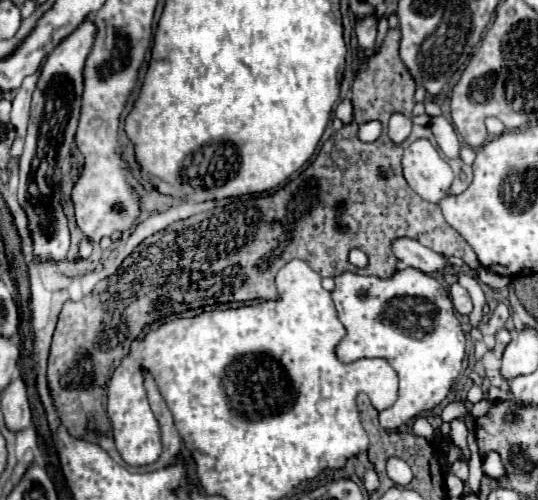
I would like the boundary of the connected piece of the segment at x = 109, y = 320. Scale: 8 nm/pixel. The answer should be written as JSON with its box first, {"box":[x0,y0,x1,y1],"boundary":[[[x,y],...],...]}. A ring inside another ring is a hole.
{"box":[48,28,482,456],"boundary":[[[396,28],[396,30],[388,30],[382,48],[372,58],[366,58],[360,52],[360,72],[352,86],[354,122],[346,124],[328,142],[324,142],[316,160],[298,178],[290,180],[286,186],[282,186],[274,194],[244,198],[238,202],[234,200],[234,202],[224,204],[222,210],[220,206],[216,206],[214,210],[200,212],[186,220],[170,224],[168,228],[146,238],[122,262],[116,274],[96,284],[90,296],[82,298],[80,302],[66,302],[62,306],[56,332],[52,338],[52,346],[50,346],[50,356],[48,356],[48,386],[50,386],[50,396],[58,412],[58,418],[70,436],[98,444],[102,450],[114,456],[116,446],[112,438],[112,424],[110,424],[110,418],[106,416],[106,396],[104,396],[106,384],[108,384],[112,370],[128,354],[130,342],[140,336],[142,328],[162,316],[214,306],[218,302],[220,304],[246,302],[254,298],[276,300],[278,290],[274,284],[274,276],[284,264],[288,264],[294,258],[308,262],[310,268],[316,270],[320,276],[336,278],[342,272],[356,272],[356,274],[372,274],[372,276],[388,278],[396,272],[396,262],[398,262],[390,250],[390,244],[396,238],[408,236],[428,246],[434,252],[462,258],[474,270],[482,268],[470,244],[450,224],[446,224],[442,210],[436,204],[430,204],[424,198],[420,198],[406,184],[402,176],[400,160],[402,160],[404,148],[418,138],[430,138],[432,132],[428,126],[414,124],[412,134],[402,144],[394,144],[388,138],[388,120],[392,114],[400,112],[408,118],[414,118],[412,108],[414,108],[416,84],[412,82],[412,76],[408,74],[406,66],[400,62],[398,46],[400,46],[400,30]],[[370,120],[378,120],[382,124],[382,134],[376,142],[366,144],[366,142],[360,142],[358,138],[358,126]],[[338,202],[342,202],[346,208],[340,216],[336,214]],[[352,248],[366,252],[368,256],[366,268],[360,270],[348,262],[348,252]]]}

